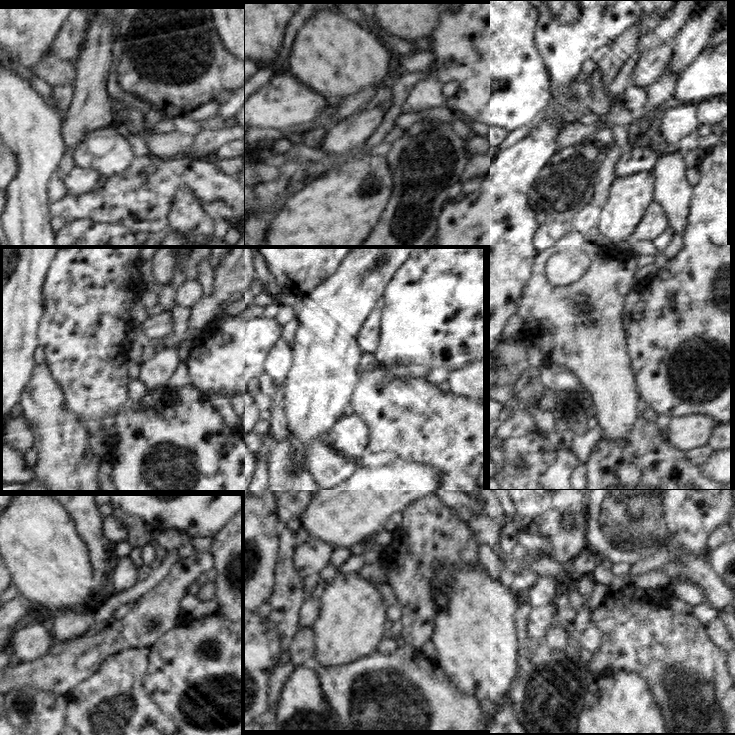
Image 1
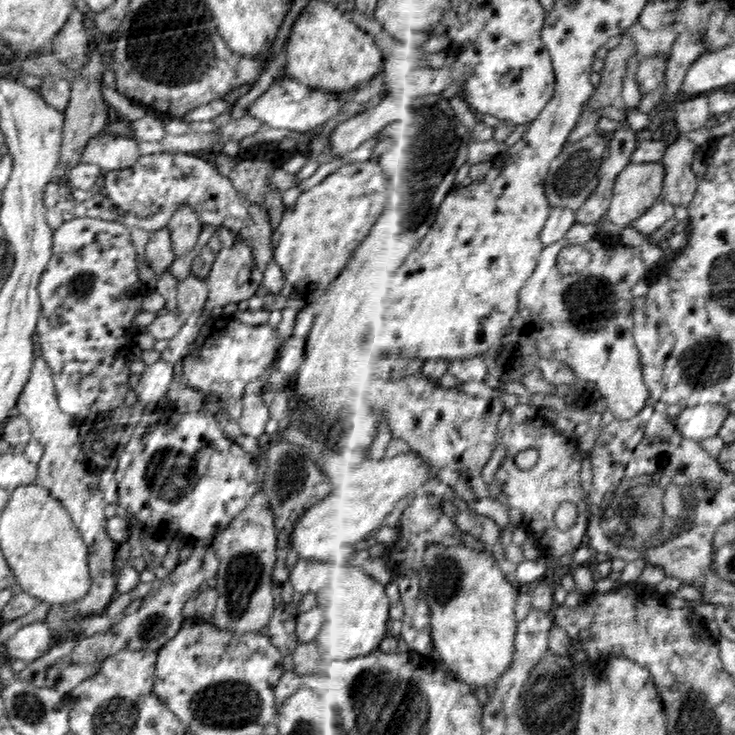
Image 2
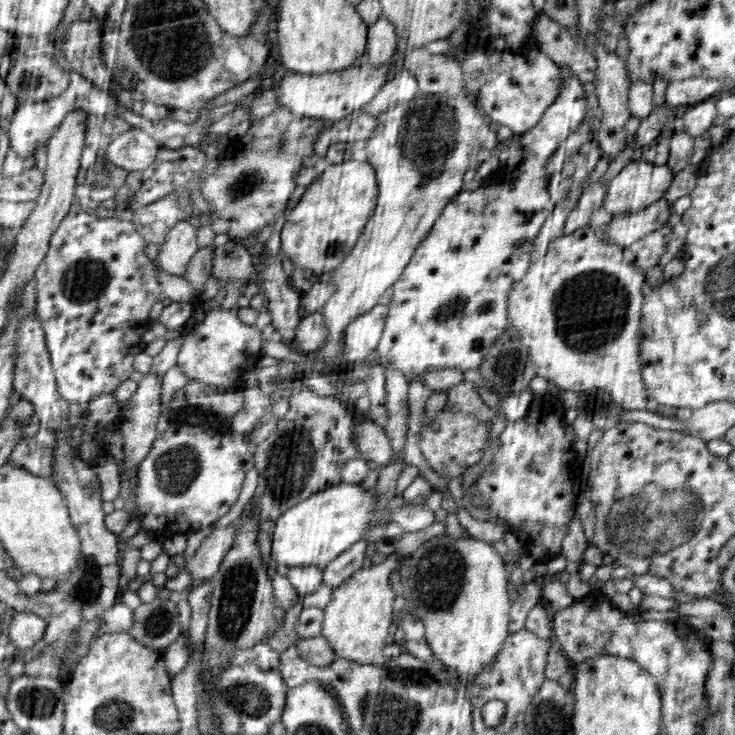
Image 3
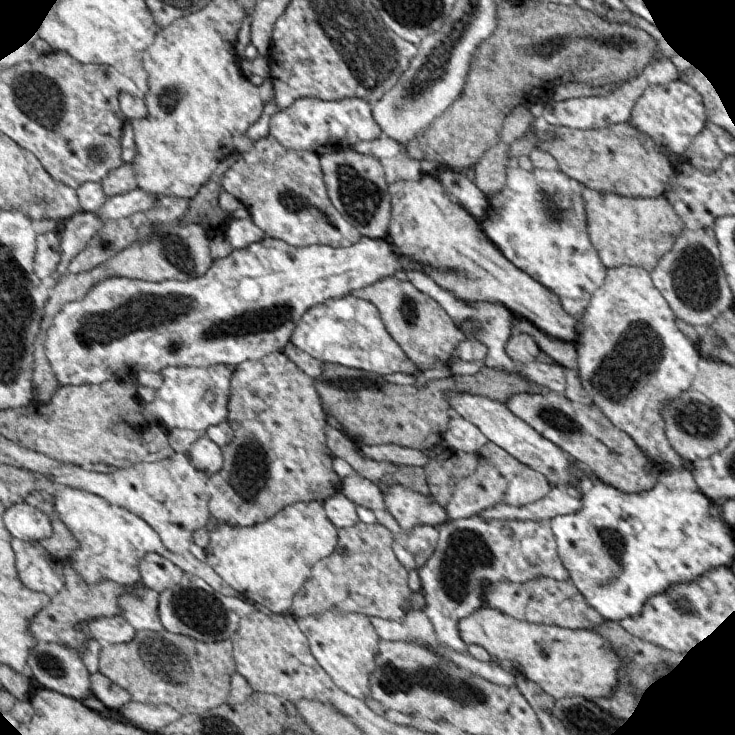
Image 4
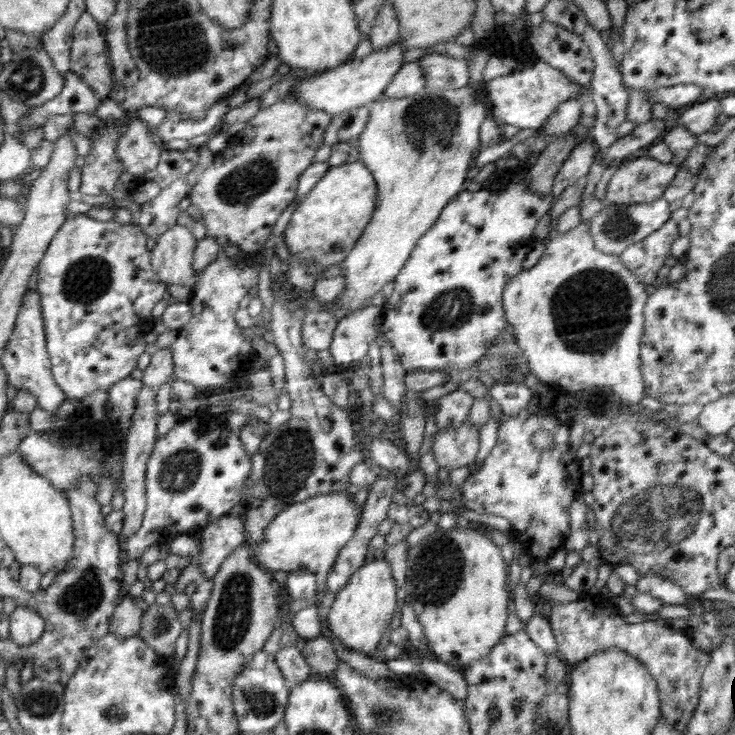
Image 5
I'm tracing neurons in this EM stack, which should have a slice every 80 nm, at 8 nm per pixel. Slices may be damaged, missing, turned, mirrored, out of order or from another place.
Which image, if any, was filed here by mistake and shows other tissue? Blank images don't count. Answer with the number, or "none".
4

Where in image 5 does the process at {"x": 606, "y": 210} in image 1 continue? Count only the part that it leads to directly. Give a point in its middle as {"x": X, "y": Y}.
{"x": 642, "y": 180}

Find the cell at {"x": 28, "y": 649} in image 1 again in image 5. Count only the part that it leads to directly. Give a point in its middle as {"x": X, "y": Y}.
{"x": 26, "y": 625}

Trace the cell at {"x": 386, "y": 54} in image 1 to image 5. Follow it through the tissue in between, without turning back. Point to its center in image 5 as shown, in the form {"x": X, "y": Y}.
{"x": 316, "y": 28}

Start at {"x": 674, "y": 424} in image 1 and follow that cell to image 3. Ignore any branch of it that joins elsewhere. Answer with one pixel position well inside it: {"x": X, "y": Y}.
{"x": 711, "y": 423}

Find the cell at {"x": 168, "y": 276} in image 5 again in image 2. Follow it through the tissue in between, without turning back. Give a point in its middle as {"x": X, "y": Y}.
{"x": 185, "y": 228}

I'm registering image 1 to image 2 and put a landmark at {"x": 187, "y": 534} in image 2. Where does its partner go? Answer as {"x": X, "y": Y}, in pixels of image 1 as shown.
{"x": 184, "y": 532}

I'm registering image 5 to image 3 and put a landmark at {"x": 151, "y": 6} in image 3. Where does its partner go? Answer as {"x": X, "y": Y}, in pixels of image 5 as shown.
{"x": 151, "y": 6}

